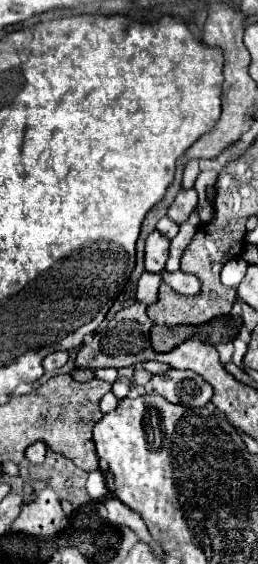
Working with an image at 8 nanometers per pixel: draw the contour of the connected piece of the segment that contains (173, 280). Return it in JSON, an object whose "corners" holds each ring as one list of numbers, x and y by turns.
{"corners":[[163,270,161,272,161,278,163,278,163,282,165,284,169,284,175,292,179,292,179,294,197,294,199,290,201,290,201,284,199,284,199,280,195,278,195,276,191,276,191,274,185,274,185,272,181,272,181,270,177,270,177,272,167,272,167,270]]}

